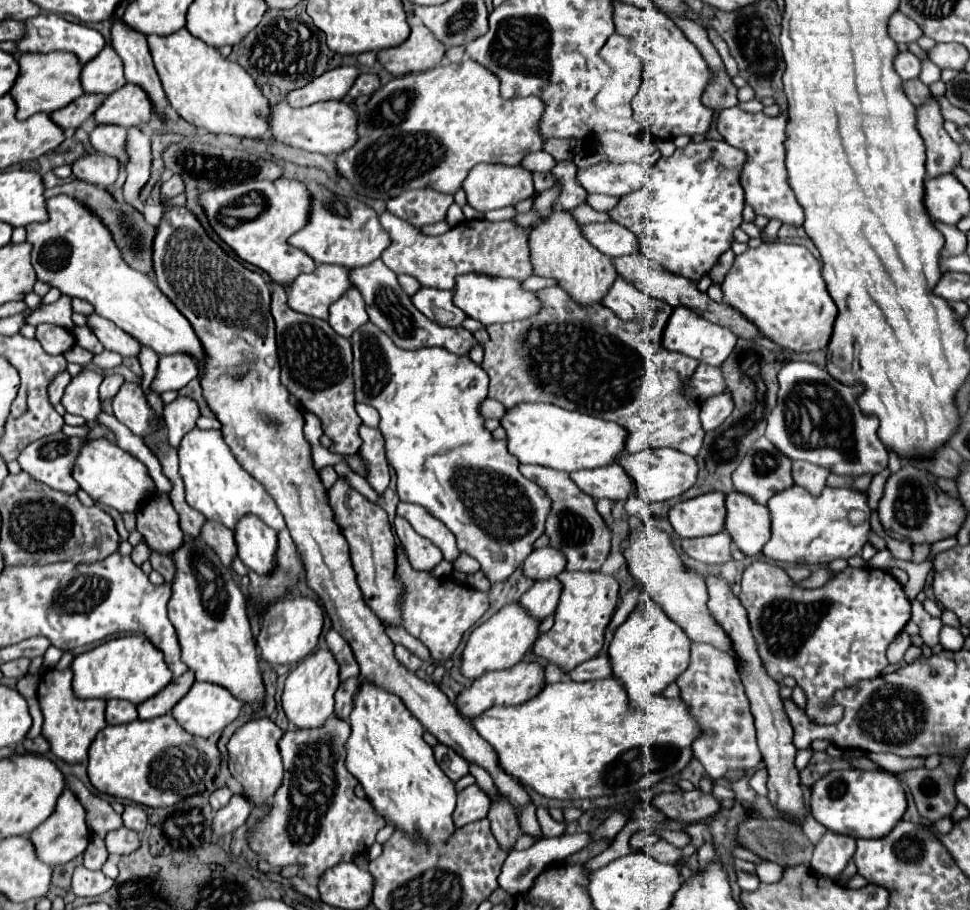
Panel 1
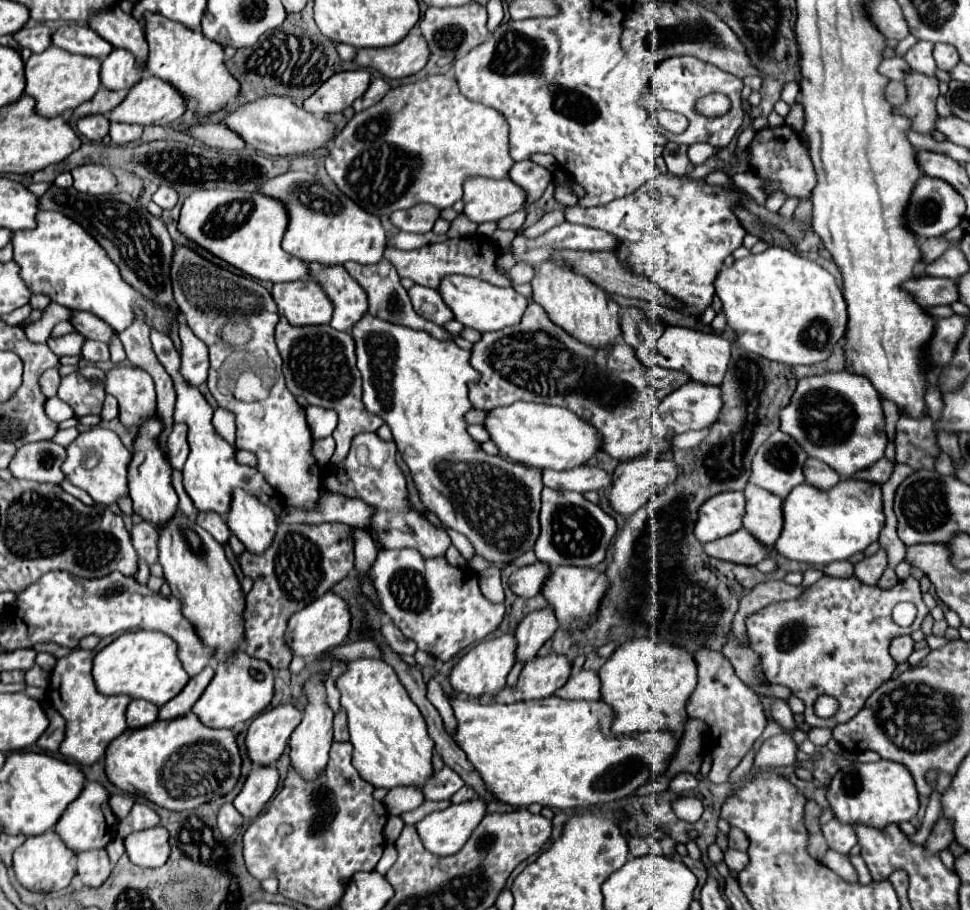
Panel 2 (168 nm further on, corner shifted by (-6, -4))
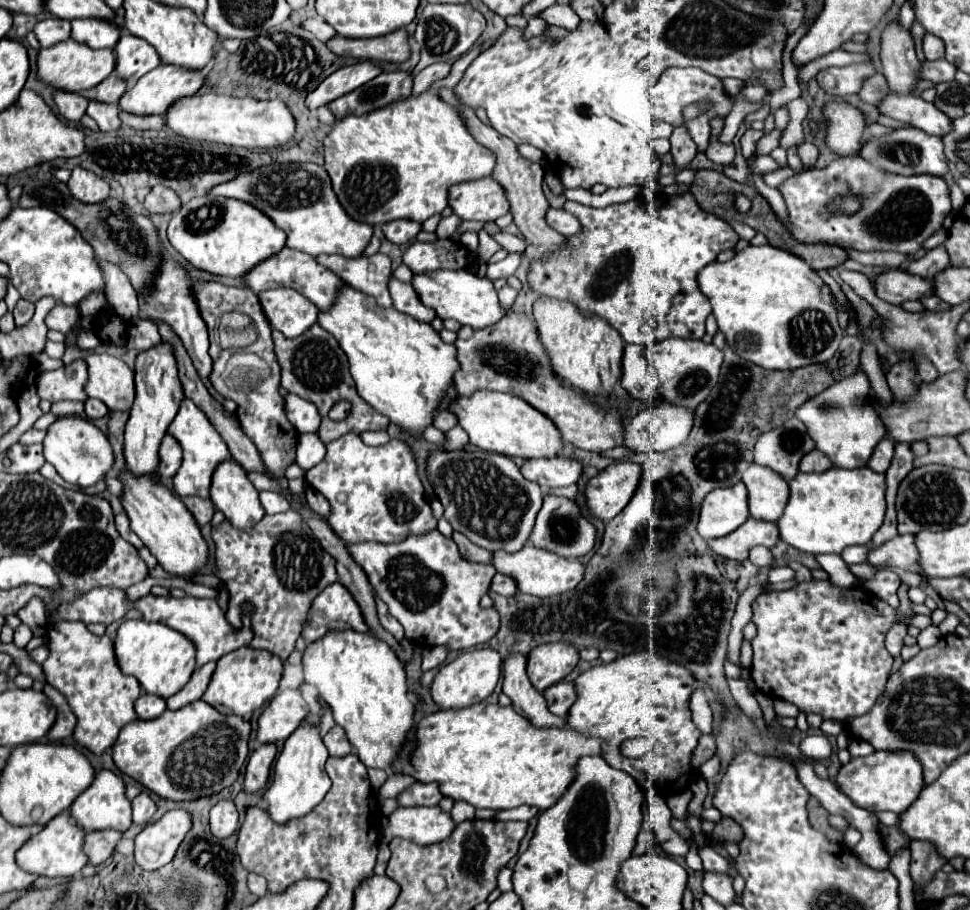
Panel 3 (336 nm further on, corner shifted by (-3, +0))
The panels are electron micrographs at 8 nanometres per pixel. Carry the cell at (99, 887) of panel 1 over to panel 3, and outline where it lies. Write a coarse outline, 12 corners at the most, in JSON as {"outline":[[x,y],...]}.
{"outline":[[87,833],[83,853],[97,867],[113,855],[121,833]]}

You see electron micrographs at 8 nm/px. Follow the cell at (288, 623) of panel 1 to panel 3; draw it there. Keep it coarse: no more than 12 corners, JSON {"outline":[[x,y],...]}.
{"outline":[[341,583],[313,601],[301,635],[307,643],[367,625]]}

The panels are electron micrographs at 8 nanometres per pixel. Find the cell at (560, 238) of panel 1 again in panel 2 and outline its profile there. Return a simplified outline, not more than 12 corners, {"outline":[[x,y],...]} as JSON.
{"outline":[[544,261],[532,301],[592,349],[620,341],[608,293]]}

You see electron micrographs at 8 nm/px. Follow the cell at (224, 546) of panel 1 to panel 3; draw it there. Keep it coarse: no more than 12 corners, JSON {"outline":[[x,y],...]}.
{"outline":[[185,497],[185,507],[203,527],[211,523],[215,505],[211,499]]}

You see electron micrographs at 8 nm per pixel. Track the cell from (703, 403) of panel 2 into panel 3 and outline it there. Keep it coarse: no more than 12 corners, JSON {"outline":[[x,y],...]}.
{"outline":[[657,405],[627,425],[625,447],[667,451],[687,441],[695,409]]}

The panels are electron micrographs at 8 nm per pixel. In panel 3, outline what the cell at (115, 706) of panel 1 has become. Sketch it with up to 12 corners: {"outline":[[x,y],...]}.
{"outline":[[143,693],[135,701],[139,719],[155,719],[165,711],[165,699]]}

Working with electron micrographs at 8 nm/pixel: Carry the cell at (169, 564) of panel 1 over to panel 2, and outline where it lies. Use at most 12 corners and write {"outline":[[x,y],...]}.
{"outline":[[138,523],[130,531],[132,545],[148,565],[158,561],[156,529]]}

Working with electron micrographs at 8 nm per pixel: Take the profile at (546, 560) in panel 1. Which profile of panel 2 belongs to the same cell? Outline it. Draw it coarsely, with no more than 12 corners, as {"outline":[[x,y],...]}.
{"outline":[[538,561],[516,569],[508,579],[518,597],[538,595],[548,567]]}

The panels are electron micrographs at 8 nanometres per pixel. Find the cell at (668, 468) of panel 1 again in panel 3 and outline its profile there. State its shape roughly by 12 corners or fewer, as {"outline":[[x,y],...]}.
{"outline":[[613,461],[587,485],[591,515],[611,521],[641,481],[641,463]]}

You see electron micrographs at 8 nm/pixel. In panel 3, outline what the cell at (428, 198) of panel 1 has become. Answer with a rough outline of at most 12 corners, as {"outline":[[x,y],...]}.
{"outline":[[389,221],[389,241],[409,243],[421,231],[417,221]]}

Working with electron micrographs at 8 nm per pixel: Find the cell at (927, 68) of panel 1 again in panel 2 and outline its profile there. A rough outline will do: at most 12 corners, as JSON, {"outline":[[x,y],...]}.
{"outline":[[916,41],[904,55],[916,71],[934,75],[932,43]]}

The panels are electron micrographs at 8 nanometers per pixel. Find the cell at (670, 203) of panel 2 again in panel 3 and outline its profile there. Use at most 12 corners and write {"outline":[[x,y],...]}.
{"outline":[[685,195],[605,209],[531,263],[625,343],[701,339],[701,267],[739,235]]}

